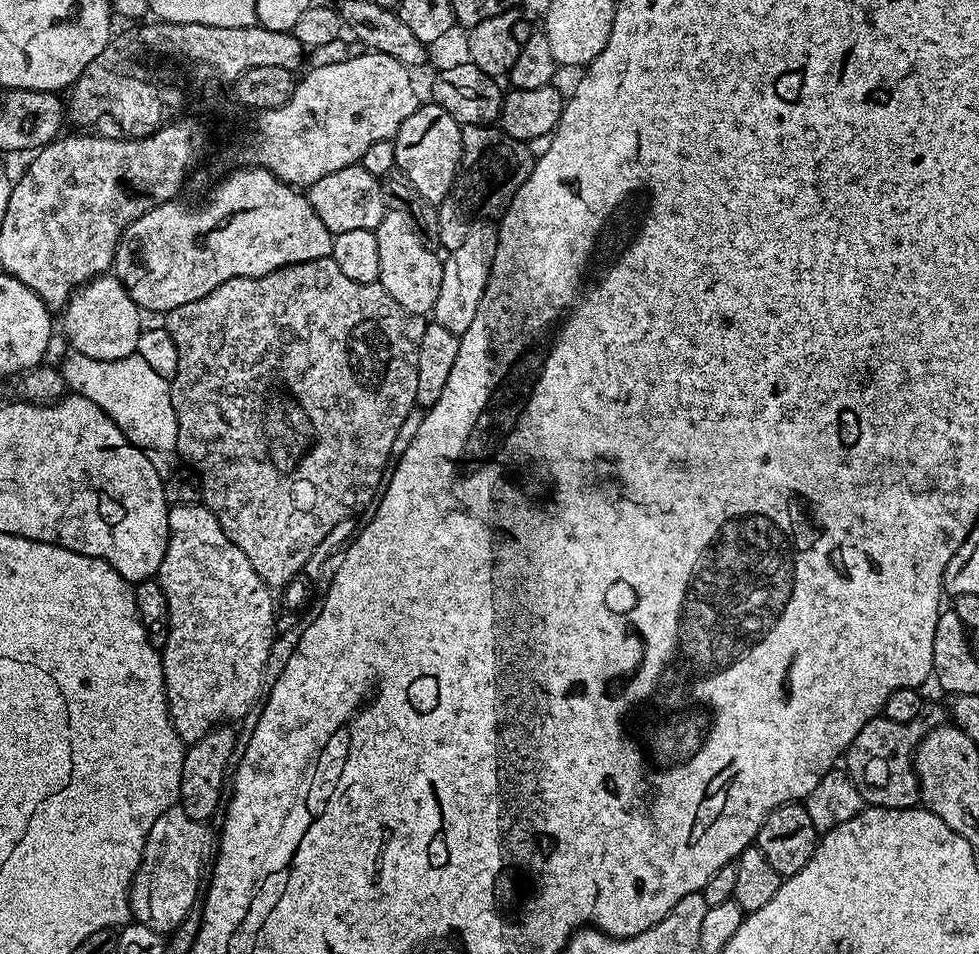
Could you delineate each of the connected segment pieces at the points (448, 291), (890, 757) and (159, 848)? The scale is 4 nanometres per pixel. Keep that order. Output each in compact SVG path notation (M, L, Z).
M481 222L470 230L470 234L466 234L466 242L462 242L458 250L443 257L442 290L438 290L438 302L434 302L430 313L435 324L446 326L450 334L459 337L463 336L466 330L470 330L470 322L474 322L474 314L478 314L478 306L484 297L497 250L497 225L492 222Z
M929 703L922 710L922 714L918 714L918 718L914 718L914 722L890 722L881 714L876 719L866 722L866 726L862 726L862 730L858 730L858 738L854 738L854 742L850 742L850 746L843 754L842 768L854 782L854 786L863 798L865 805L874 808L917 807L920 800L920 783L916 781L914 767L916 748L922 742L922 738L926 738L928 732L939 728L941 724L945 723L945 720L945 709L943 707L940 709L938 705Z
M179 806L167 808L162 818L158 818L158 822L150 826L144 853L132 879L132 889L128 892L128 907L135 923L144 924L161 934L171 934L183 924L189 912L197 907L198 897L202 892L200 871L204 868L204 851L208 848L208 827L205 821L190 818L190 814L186 814L186 810Z

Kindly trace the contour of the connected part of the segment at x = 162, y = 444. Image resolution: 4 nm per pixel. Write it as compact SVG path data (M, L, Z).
M72 350L58 364L65 385L75 395L90 398L126 434L134 446L148 453L150 462L161 474L173 471L172 456L176 451L176 411L172 405L172 389L142 358L135 354L121 360L86 358L86 354Z

